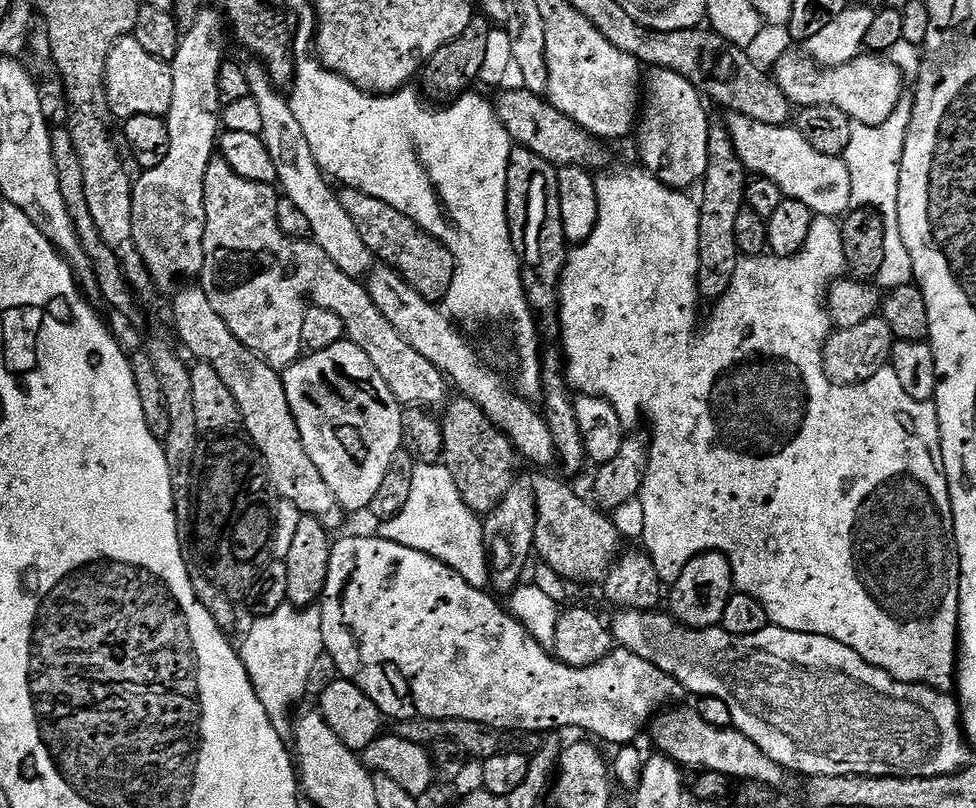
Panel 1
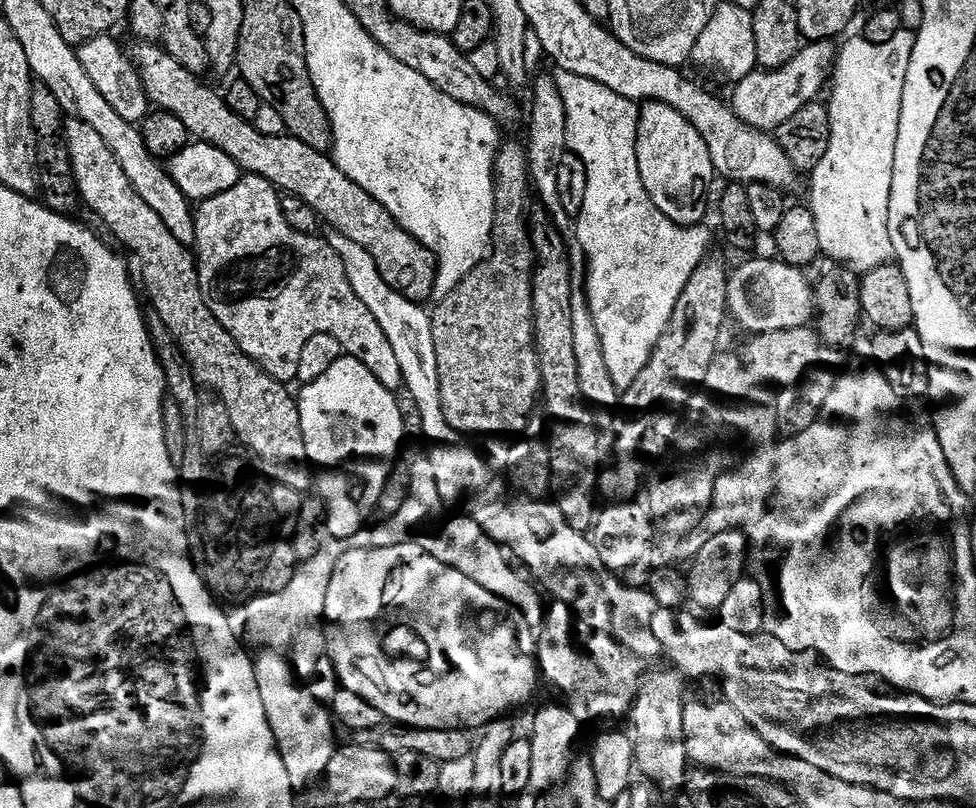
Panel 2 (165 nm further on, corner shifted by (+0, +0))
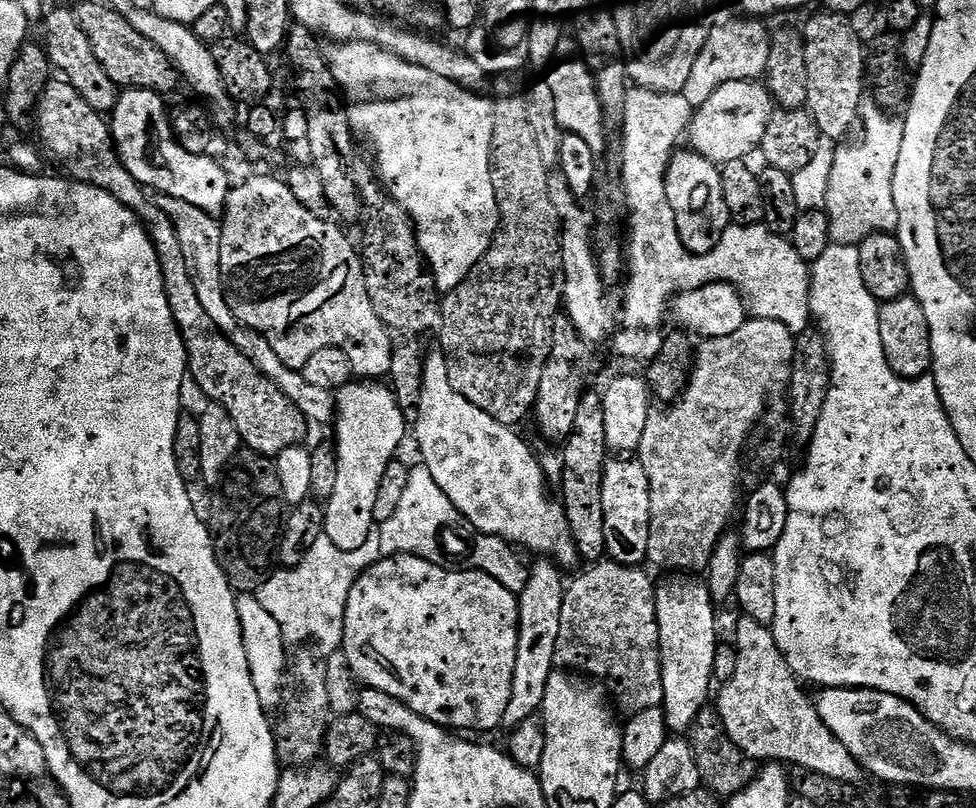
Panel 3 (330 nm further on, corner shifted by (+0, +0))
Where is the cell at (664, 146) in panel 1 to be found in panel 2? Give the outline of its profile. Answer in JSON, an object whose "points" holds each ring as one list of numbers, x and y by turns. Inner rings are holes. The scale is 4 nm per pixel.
{"points":[[649,100,640,109,636,153,642,186,646,186,646,194,650,194,654,206,676,224,704,224,708,191,717,175,714,162,710,162,710,150,706,150,706,142,702,142,702,134,698,134,698,130,674,110,674,106]]}

